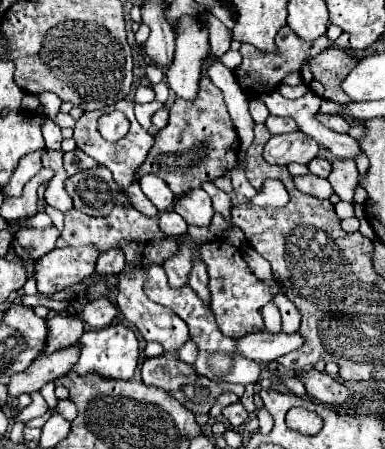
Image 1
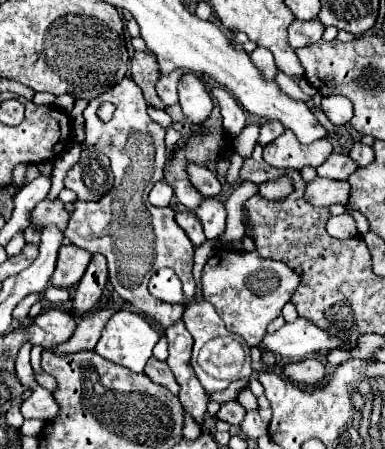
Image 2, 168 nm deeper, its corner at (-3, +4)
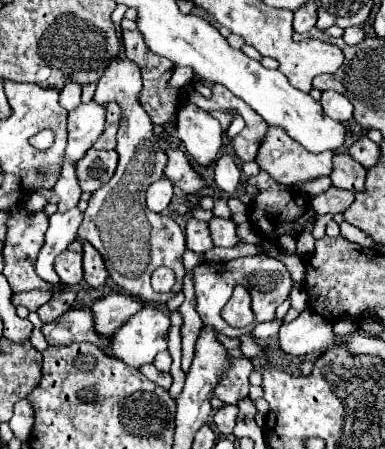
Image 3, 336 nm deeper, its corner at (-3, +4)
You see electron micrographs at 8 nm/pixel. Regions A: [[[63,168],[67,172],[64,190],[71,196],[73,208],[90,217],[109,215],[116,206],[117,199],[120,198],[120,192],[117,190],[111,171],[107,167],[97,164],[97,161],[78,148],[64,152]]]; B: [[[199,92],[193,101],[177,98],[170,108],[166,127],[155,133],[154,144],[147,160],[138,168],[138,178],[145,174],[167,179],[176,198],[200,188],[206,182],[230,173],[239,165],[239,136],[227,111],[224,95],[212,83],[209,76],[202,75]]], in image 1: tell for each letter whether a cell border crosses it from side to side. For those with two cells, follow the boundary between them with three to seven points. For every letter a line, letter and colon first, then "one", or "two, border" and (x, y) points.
A: two, border (98, 165), (87, 170), (79, 170), (67, 176)
B: one

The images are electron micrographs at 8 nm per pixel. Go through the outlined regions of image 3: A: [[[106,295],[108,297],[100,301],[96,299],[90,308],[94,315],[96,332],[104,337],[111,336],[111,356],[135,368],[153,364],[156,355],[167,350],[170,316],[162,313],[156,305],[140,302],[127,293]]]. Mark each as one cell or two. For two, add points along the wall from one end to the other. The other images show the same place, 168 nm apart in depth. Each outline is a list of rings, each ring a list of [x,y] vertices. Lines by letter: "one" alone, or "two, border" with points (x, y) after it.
A: two, border (145, 304), (128, 321), (111, 336)

